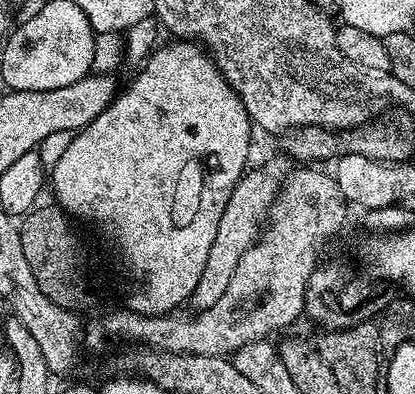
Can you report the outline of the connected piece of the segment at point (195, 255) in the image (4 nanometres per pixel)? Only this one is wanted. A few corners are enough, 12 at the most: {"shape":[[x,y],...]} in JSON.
{"shape":[[181,112],[92,115],[49,172],[58,207],[135,244],[145,315],[182,309],[225,174],[135,176],[191,156]]}

